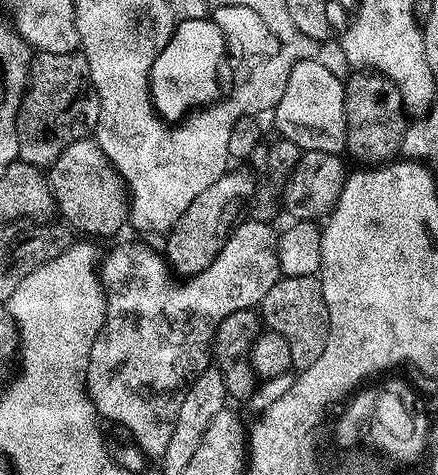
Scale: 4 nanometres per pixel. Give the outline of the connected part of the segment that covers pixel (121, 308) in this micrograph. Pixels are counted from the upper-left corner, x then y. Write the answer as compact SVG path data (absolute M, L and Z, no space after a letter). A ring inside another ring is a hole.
M244 219L235 225L233 231L223 240L223 248L217 254L215 261L205 270L201 270L197 275L184 279L179 284L170 288L167 285L167 276L169 277L169 265L162 255L159 256L151 248L142 248L137 244L133 248L123 248L112 254L111 257L104 259L101 264L101 279L104 284L104 291L107 293L107 321L103 324L103 330L100 332L97 342L93 344L89 358L89 366L87 367L87 392L91 395L91 400L95 404L96 410L104 421L111 424L124 424L135 439L135 444L139 445L141 450L149 458L162 458L165 449L169 447L169 441L173 435L173 426L177 426L177 414L181 411L181 402L185 402L185 394L189 390L189 386L199 375L209 366L212 359L211 340L215 337L217 326L225 318L229 318L229 314L233 314L237 310L245 310L246 308L254 309L256 306L262 305L265 294L269 294L269 290L273 290L273 286L281 278L279 271L279 237L276 230L271 229L272 225L266 220Z

